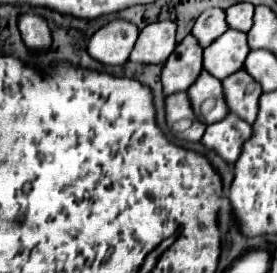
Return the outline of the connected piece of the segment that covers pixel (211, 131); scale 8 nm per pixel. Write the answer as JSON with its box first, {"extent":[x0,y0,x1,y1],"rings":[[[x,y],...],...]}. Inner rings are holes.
{"extent":[201,114,251,164],"rings":[[[227,114],[221,122],[209,124],[201,144],[209,150],[215,150],[225,162],[233,164],[241,152],[241,144],[251,136],[251,124],[243,122],[237,116]]]}

